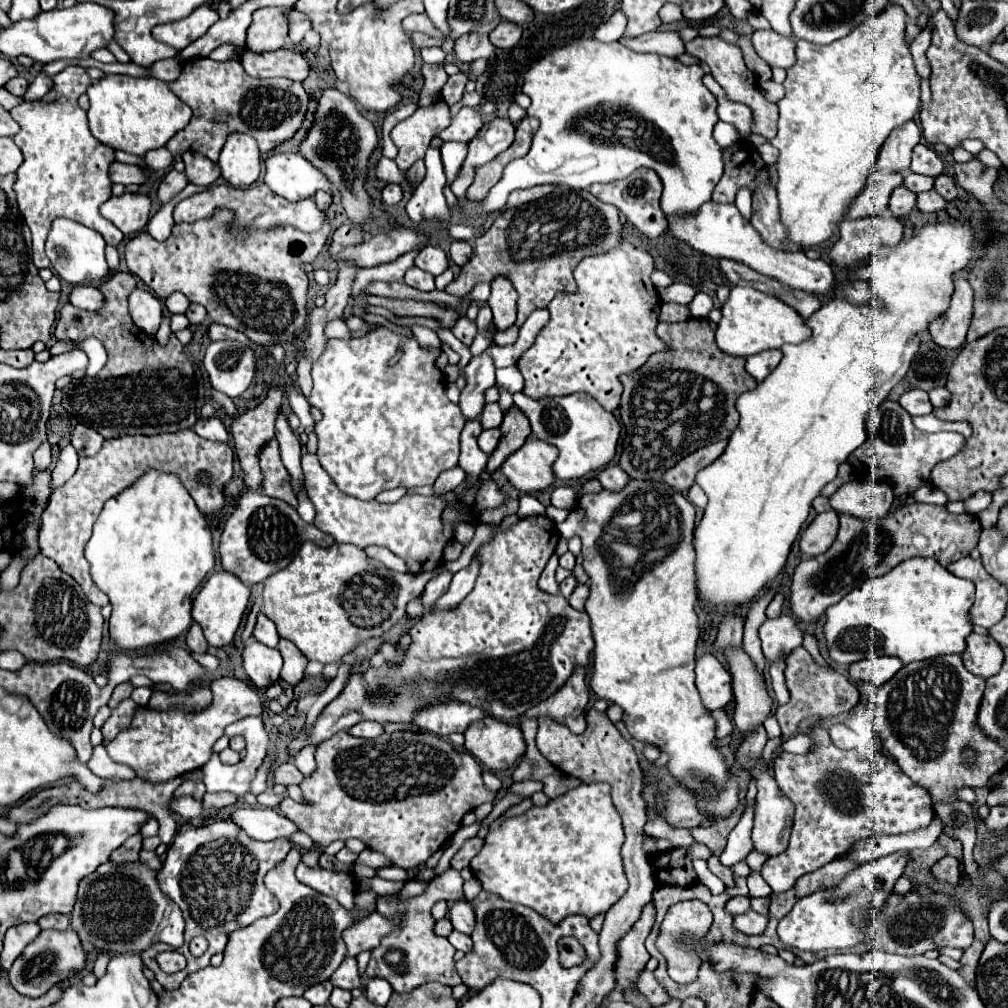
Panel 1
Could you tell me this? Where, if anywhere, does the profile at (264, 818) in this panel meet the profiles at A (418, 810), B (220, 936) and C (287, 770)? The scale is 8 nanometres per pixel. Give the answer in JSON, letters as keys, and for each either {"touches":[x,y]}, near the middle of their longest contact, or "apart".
{"A":{"touches":[288,818]},"B":{"touches":[253,837]},"C":"apart"}

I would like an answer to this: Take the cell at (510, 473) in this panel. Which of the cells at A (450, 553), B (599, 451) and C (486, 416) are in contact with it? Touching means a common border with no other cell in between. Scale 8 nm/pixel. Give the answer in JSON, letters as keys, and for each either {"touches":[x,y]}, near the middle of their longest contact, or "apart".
{"A":"apart","B":{"touches":[552,445]},"C":"apart"}

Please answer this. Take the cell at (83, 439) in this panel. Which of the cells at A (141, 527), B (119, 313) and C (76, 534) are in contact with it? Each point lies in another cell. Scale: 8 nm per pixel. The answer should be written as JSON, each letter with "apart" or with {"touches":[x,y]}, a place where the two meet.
{"A":"apart","B":{"touches":[93,428]},"C":{"touches":[97,453]}}

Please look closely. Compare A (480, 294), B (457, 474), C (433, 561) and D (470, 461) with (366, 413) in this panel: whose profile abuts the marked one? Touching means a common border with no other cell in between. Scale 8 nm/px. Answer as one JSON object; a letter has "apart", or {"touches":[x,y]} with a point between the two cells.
{"A":"apart","B":{"touches":[443,471]},"C":{"touches":[336,484]},"D":{"touches":[459,442]}}

